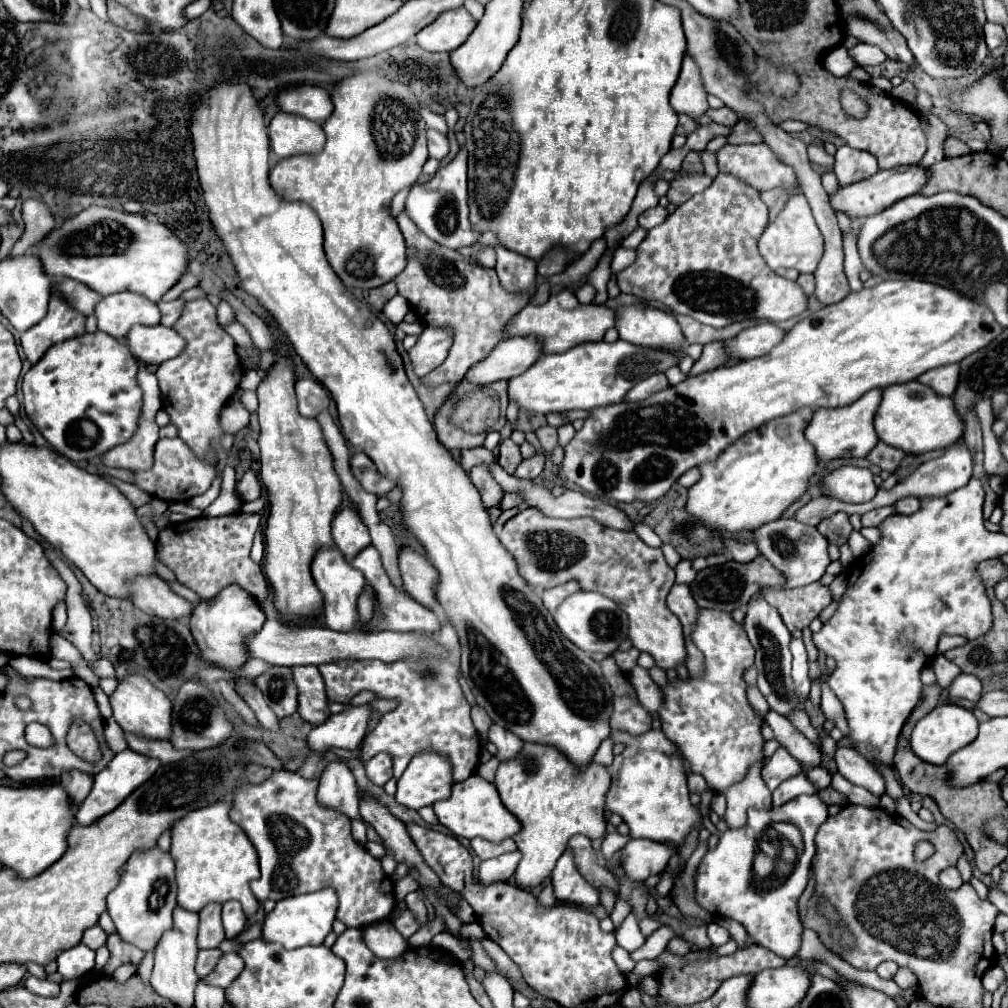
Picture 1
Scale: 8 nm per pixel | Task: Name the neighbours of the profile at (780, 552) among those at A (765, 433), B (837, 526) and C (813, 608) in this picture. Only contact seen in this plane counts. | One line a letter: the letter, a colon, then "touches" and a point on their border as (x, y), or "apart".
A: touches (767, 522)
B: touches (822, 535)
C: touches (795, 588)

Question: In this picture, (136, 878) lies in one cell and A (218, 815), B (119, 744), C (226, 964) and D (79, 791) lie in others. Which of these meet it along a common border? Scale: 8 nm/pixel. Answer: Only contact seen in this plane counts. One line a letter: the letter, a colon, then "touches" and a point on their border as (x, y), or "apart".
A: touches (174, 876)
B: apart
C: apart
D: apart

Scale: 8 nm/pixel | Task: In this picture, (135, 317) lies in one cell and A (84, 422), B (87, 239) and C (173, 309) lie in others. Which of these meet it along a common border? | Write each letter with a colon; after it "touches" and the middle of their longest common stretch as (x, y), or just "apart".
A: touches (110, 335)
B: touches (132, 292)
C: touches (159, 312)

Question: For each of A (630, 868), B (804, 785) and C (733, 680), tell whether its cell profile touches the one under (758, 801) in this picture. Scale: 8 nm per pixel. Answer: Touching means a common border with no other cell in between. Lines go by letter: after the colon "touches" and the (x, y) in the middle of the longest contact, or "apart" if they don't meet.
A: apart
B: touches (772, 798)
C: touches (744, 777)

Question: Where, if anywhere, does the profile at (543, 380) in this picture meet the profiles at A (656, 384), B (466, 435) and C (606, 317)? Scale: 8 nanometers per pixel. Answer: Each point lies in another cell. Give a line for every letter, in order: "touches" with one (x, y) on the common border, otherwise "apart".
A: touches (640, 381)
B: touches (507, 391)
C: touches (572, 347)

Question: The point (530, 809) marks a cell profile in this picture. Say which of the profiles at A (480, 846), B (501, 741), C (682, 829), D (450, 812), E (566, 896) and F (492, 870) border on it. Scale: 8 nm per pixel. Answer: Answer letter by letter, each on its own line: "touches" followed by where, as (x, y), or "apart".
A: touches (514, 842)
B: touches (516, 757)
C: touches (606, 795)
D: touches (507, 809)
E: touches (555, 863)
F: touches (519, 860)

